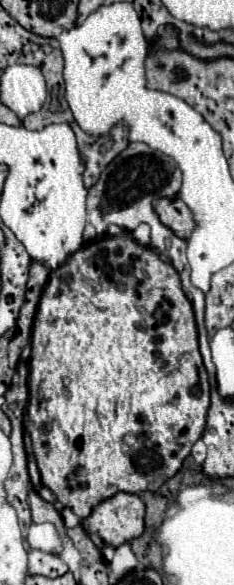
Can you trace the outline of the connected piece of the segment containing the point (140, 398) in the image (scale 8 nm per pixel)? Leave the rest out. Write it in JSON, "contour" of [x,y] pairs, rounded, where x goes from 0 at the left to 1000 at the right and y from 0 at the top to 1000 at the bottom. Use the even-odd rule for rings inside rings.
{"contour":[[[526,398],[526,402],[466,402],[466,405],[440,405],[423,415],[380,415],[372,422],[346,422],[338,429],[321,429],[321,436],[303,436],[303,443],[252,456],[252,463],[235,463],[235,470],[209,474],[192,494],[184,494],[184,504],[167,511],[167,525],[158,525],[158,535],[150,535],[150,549],[141,549],[141,586],[132,586],[132,617],[124,617],[124,648],[115,648],[115,658],[124,658],[124,696],[115,696],[115,713],[124,713],[124,726],[115,726],[115,737],[132,744],[132,768],[141,768],[141,781],[150,781],[150,791],[167,798],[167,809],[175,809],[175,826],[235,846],[235,853],[269,863],[269,867],[295,867],[338,887],[372,887],[397,874],[397,867],[415,867],[432,856],[500,846],[500,843],[560,843],[560,846],[594,846],[611,839],[671,839],[714,819],[731,819],[782,795],[791,781],[816,774],[816,764],[842,757],[842,750],[868,744],[876,737],[876,713],[885,713],[885,699],[893,699],[893,651],[885,651],[885,634],[868,627],[868,614],[859,614],[859,603],[850,603],[850,586],[842,586],[842,559],[833,559],[833,542],[825,542],[825,525],[808,518],[808,511],[791,508],[782,494],[774,494],[774,480],[765,480],[765,470],[756,463],[714,450],[714,446],[688,446],[679,432],[645,422],[603,422],[585,419],[568,409],[560,409],[560,398]]]}

